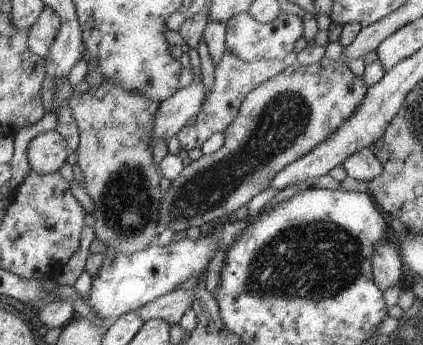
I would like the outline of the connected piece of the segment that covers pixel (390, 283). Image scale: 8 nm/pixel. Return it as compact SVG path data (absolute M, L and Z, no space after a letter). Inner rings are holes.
M382 242L373 257L373 278L381 290L388 290L400 284L402 260L394 242Z

